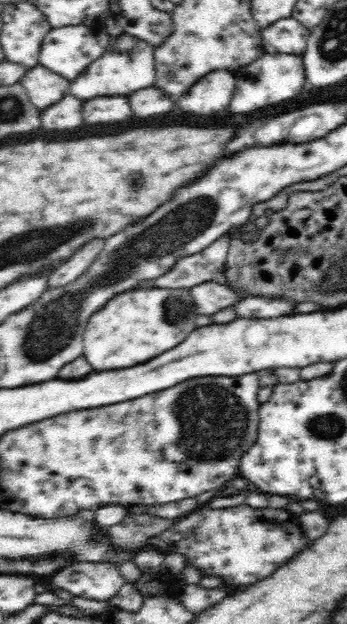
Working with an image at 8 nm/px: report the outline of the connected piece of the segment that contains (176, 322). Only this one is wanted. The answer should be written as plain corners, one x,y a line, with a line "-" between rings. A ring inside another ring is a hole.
146,288
146,290
132,290
112,298
102,310
98,310
84,332
84,356
92,364
94,370
118,370
136,366
156,358
158,354
178,346
194,328
199,314
194,306
191,291
185,288

